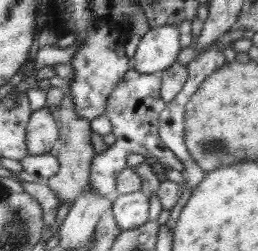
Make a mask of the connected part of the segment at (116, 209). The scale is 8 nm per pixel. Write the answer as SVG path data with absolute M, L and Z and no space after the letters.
M139 190L116 197L110 211L119 229L129 230L144 226L149 221L150 205L152 205L150 195Z

